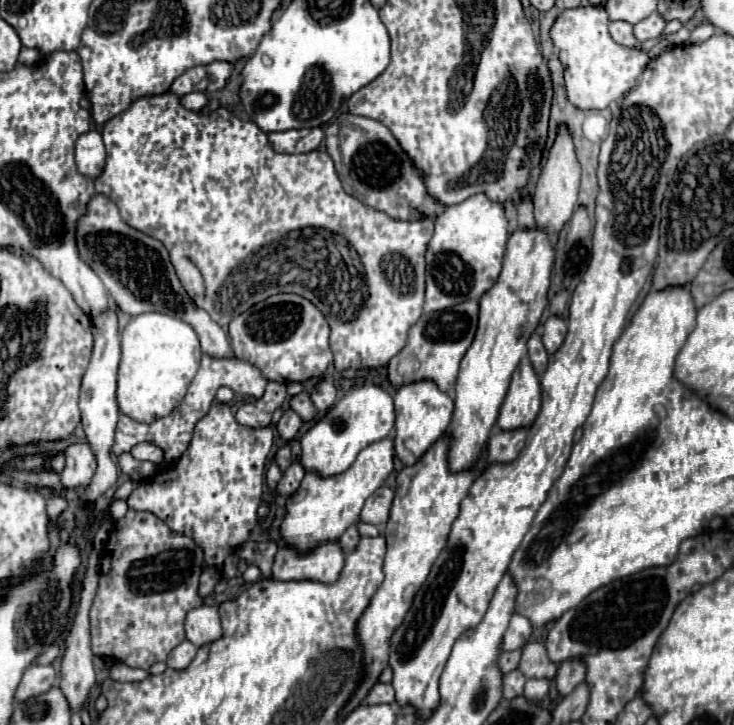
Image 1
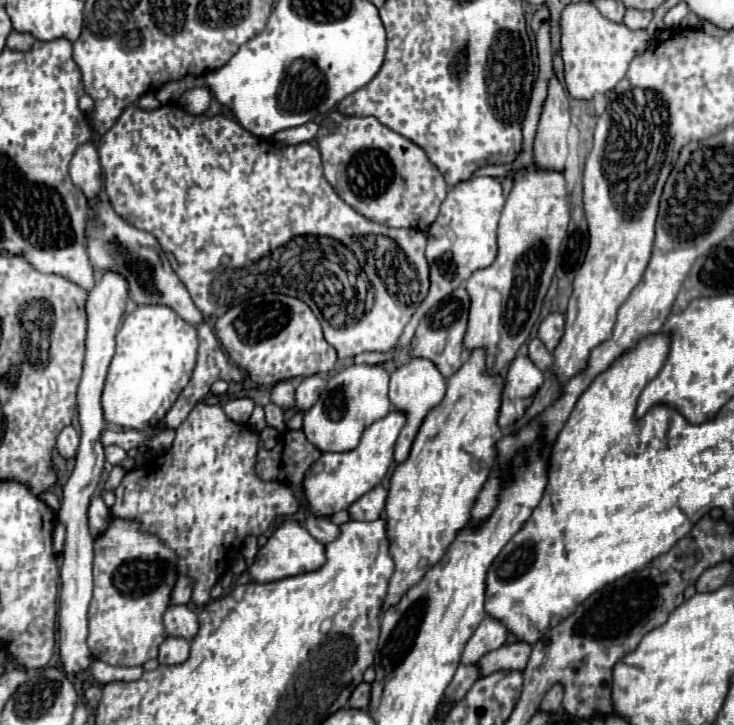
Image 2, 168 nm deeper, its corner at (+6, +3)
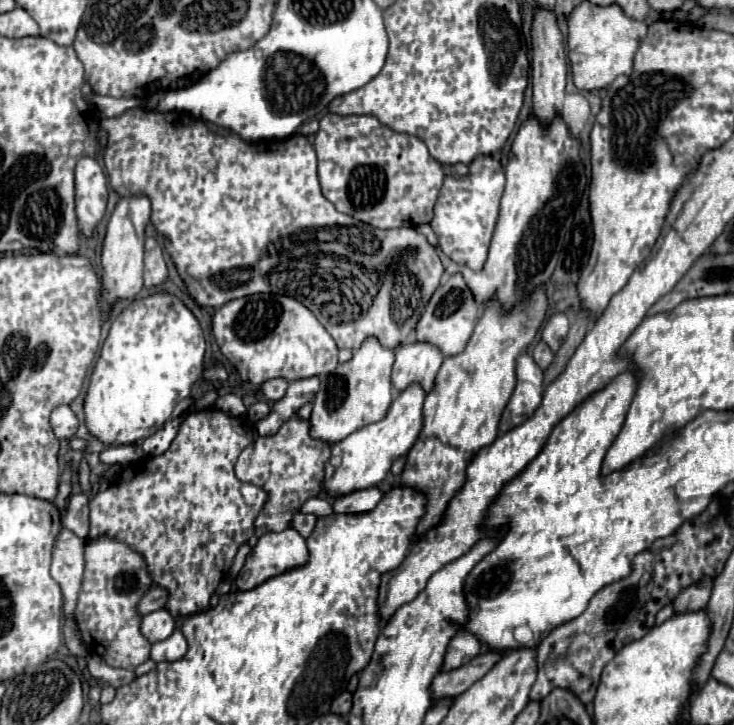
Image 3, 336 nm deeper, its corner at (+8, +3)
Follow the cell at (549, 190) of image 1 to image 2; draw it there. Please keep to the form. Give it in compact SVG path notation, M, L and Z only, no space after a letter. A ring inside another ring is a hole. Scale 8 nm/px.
M551 78L549 94L543 104L537 136L535 136L535 156L533 164L541 170L565 168L565 158L569 154L567 134L569 134L569 104L563 86Z

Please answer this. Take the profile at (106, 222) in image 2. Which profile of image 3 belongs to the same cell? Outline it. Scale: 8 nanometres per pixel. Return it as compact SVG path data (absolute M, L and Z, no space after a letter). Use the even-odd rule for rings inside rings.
M147 238L145 244L145 270L143 270L143 280L145 288L159 286L167 278L167 266L163 260L161 246L157 244L155 238Z

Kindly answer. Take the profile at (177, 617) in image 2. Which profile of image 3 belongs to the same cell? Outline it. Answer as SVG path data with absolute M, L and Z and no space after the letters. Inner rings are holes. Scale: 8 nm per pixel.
M161 608L161 610L155 610L147 616L141 618L141 634L153 644L153 642L159 642L159 640L165 640L167 636L171 636L175 630L175 620L171 618L171 614Z

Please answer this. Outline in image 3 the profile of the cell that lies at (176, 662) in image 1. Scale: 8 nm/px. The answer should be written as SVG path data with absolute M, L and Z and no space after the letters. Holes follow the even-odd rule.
M175 630L169 638L155 642L151 648L151 660L155 662L173 662L173 660L181 660L187 652L187 640L181 634L181 630Z

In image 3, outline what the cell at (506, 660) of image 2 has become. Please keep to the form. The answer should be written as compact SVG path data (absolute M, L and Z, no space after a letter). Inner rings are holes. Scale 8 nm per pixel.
M487 652L487 654L473 658L469 664L465 664L457 670L437 674L437 678L433 678L433 686L429 686L433 690L433 702L437 702L437 698L453 698L455 700L473 682L483 678L499 658L501 656L497 652Z

